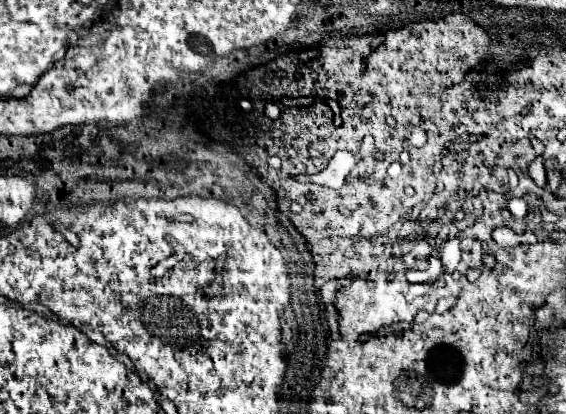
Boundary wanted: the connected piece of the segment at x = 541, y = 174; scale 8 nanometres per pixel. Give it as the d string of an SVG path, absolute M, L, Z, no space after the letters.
M535 159L528 167L530 177L534 183L543 188L546 183L546 171L542 159Z

